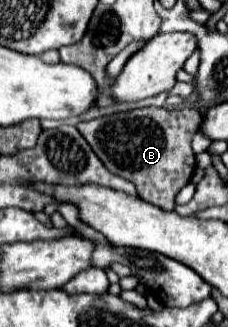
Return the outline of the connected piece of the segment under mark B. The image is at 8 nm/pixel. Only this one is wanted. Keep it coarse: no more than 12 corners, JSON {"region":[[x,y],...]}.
{"region":[[196,108],[76,128],[138,196],[174,210],[196,168]]}

